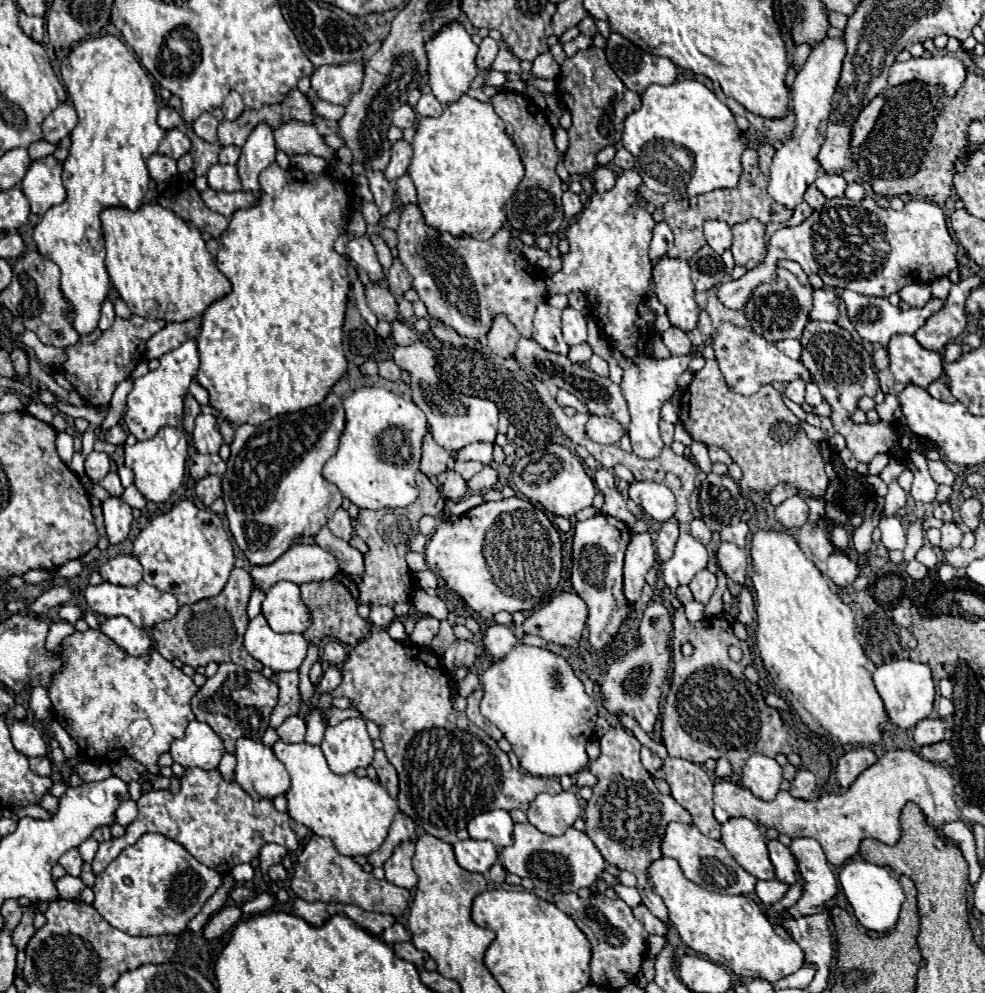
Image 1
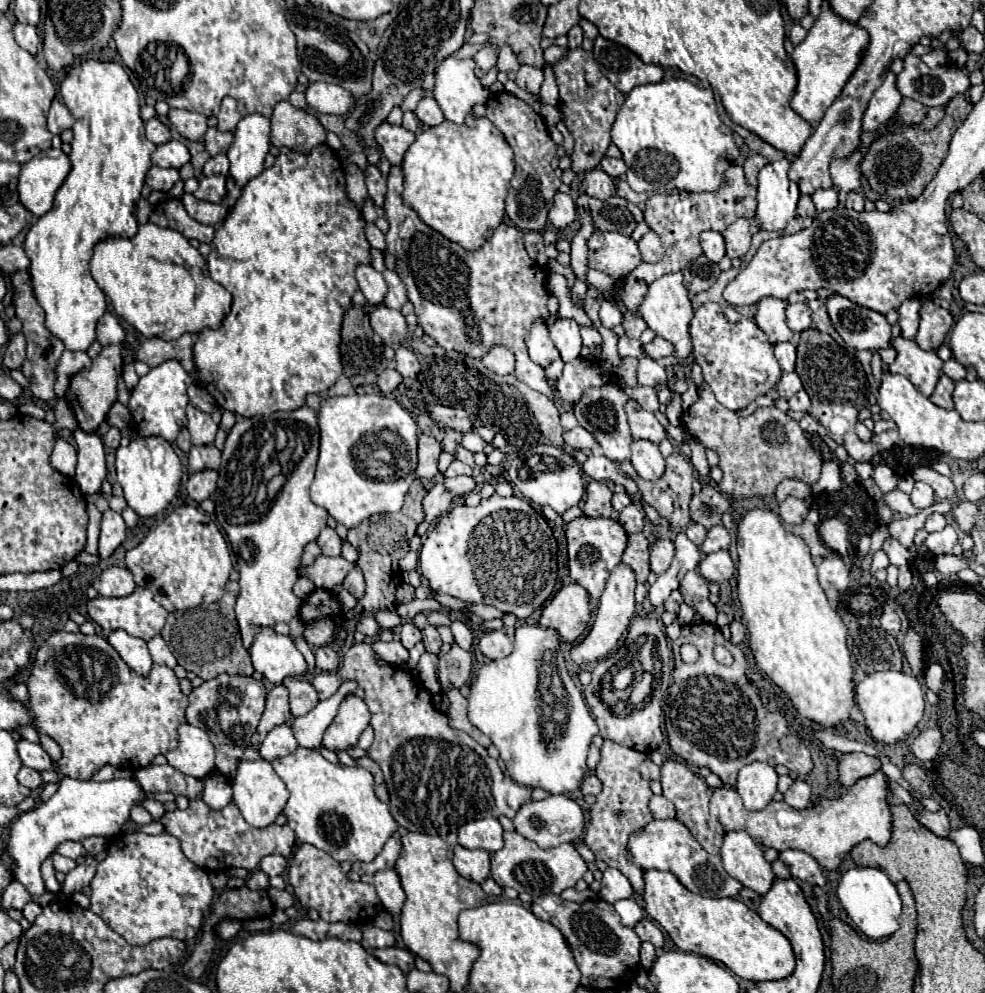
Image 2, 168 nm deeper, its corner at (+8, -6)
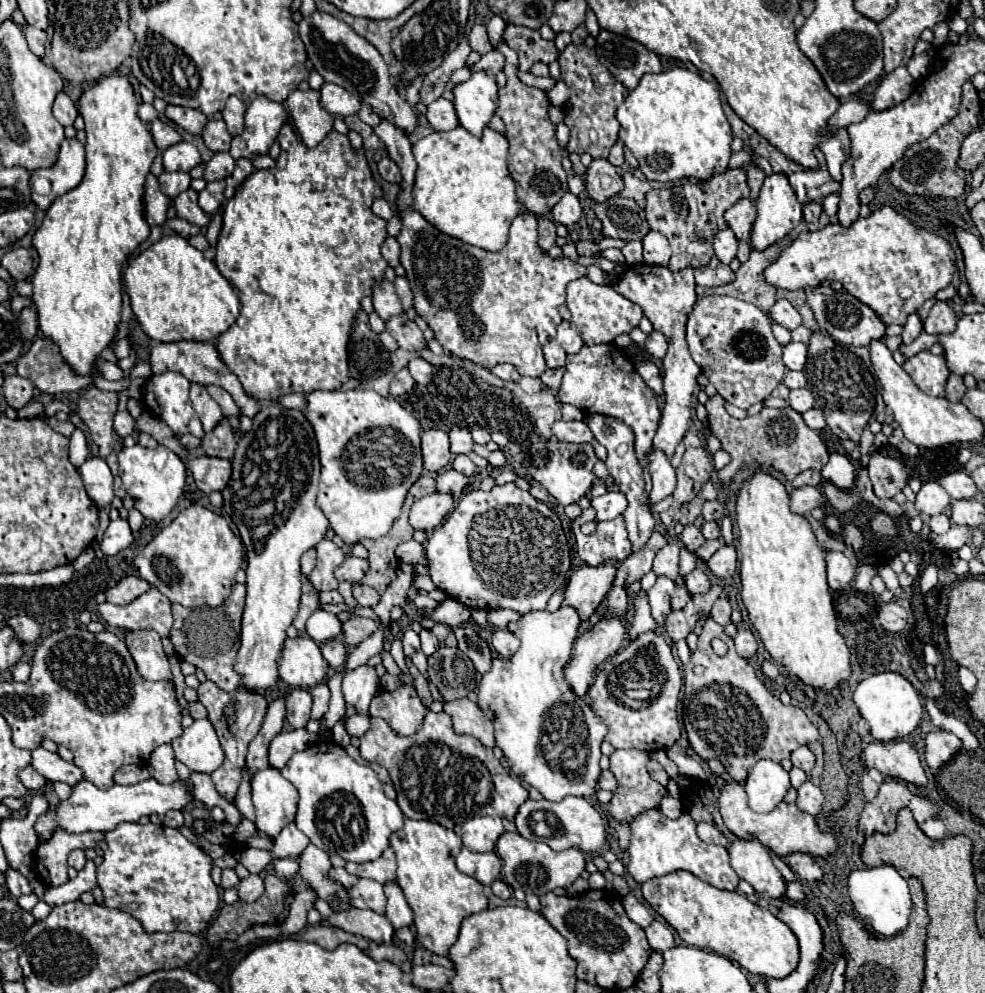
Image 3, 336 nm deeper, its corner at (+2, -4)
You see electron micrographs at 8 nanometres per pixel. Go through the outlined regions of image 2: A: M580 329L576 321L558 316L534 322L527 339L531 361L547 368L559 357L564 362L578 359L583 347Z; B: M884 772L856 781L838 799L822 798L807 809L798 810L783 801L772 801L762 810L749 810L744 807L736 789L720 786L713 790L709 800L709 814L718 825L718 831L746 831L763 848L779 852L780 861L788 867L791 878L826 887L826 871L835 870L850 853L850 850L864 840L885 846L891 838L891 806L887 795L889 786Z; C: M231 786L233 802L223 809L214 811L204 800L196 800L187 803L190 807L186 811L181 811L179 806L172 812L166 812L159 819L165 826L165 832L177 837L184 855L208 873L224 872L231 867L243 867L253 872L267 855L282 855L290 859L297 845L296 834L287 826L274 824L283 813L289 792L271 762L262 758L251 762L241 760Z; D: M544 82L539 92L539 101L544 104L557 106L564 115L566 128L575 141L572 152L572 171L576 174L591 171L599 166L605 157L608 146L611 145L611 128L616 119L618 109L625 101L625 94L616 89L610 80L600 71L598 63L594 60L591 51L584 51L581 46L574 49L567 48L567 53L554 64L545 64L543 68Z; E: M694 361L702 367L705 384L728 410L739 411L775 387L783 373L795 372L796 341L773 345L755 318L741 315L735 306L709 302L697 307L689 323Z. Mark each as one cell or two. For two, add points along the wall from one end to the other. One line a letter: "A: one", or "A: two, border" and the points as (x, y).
A: two, border (558, 317), (548, 326), (548, 335), (561, 356)
B: two, border (779, 852), (788, 848), (803, 850), (820, 865), (824, 872)
C: two, border (233, 801), (243, 818), (251, 826), (261, 829), (268, 824), (273, 824)
D: two, border (550, 65), (558, 89), (558, 106)
E: two, border (773, 345), (774, 356), (783, 372)

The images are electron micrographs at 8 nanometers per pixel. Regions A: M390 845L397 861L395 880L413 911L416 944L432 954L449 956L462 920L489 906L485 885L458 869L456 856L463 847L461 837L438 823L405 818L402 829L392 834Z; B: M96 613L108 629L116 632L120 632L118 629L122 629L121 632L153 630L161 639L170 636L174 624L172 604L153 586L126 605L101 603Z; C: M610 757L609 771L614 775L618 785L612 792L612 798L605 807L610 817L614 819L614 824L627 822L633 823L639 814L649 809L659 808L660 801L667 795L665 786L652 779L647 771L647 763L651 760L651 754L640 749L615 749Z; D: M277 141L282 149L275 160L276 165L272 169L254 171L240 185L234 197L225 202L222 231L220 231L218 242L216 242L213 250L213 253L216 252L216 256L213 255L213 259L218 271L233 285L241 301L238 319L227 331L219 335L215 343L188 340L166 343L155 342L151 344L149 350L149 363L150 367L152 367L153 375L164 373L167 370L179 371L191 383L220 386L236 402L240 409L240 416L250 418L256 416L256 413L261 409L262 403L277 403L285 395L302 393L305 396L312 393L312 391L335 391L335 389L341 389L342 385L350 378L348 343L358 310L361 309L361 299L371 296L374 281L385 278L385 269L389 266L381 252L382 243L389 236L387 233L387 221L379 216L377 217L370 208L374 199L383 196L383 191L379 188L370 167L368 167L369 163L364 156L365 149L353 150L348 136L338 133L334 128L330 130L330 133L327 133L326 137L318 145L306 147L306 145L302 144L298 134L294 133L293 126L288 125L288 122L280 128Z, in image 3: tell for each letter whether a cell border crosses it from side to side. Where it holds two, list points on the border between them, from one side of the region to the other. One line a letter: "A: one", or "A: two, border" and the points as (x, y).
A: one
B: one
C: one
D: two, border (214, 343), (221, 362), (238, 379), (243, 390), (260, 404)

